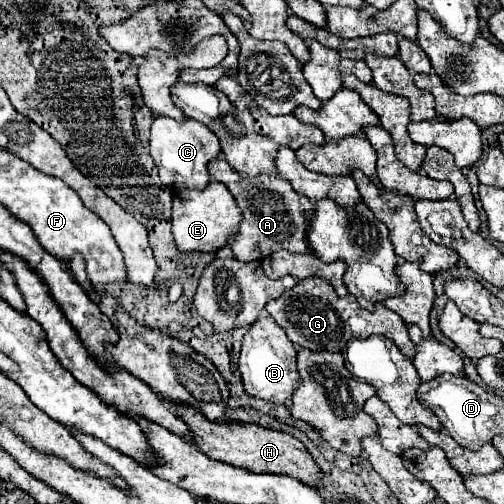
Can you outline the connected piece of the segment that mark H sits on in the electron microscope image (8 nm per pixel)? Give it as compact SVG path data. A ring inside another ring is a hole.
M181 409L175 411L181 419L187 421L189 429L193 431L193 443L211 459L219 459L223 463L229 463L233 467L241 467L253 473L275 473L275 475L287 475L293 479L303 481L309 487L317 487L323 473L319 465L313 461L305 445L281 431L265 429L261 425L239 425L239 423L213 423L207 417L201 417L195 409Z

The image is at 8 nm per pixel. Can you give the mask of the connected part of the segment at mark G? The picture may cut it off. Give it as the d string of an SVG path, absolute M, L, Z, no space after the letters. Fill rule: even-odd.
M307 277L297 281L293 289L285 291L277 299L271 299L265 309L275 319L275 323L283 327L295 345L311 351L341 351L351 337L369 337L373 333L381 333L389 337L409 359L415 353L415 345L409 339L407 327L397 313L387 309L383 303L375 303L375 309L367 311L359 307L353 295L337 297L331 283L321 277Z

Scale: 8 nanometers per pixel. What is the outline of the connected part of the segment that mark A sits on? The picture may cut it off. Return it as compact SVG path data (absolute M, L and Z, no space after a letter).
M217 157L209 163L209 175L213 181L223 183L237 201L241 209L241 223L233 235L227 239L227 247L235 253L239 261L265 259L269 253L287 249L289 253L305 253L305 229L307 217L313 213L313 201L303 197L293 189L293 185L279 175L255 175L241 177L227 163L225 157Z

